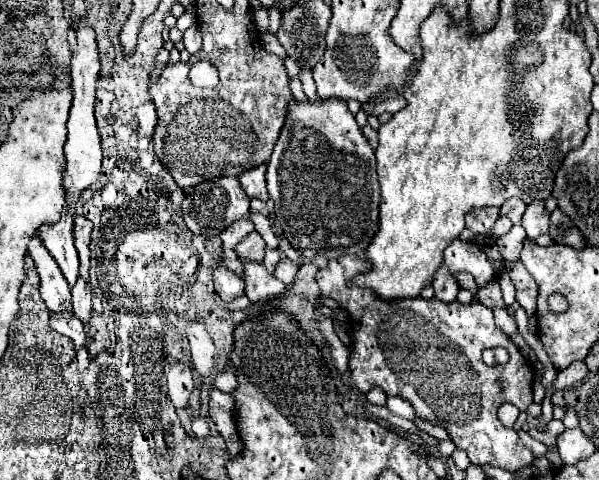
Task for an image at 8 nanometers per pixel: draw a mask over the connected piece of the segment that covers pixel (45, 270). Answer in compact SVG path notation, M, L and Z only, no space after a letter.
M34 236L32 242L28 244L28 254L32 256L32 260L36 264L36 272L40 276L40 296L46 302L48 310L52 314L70 312L72 310L70 286L66 284L66 278L62 276L62 272L58 272L56 260L42 246L38 236Z

